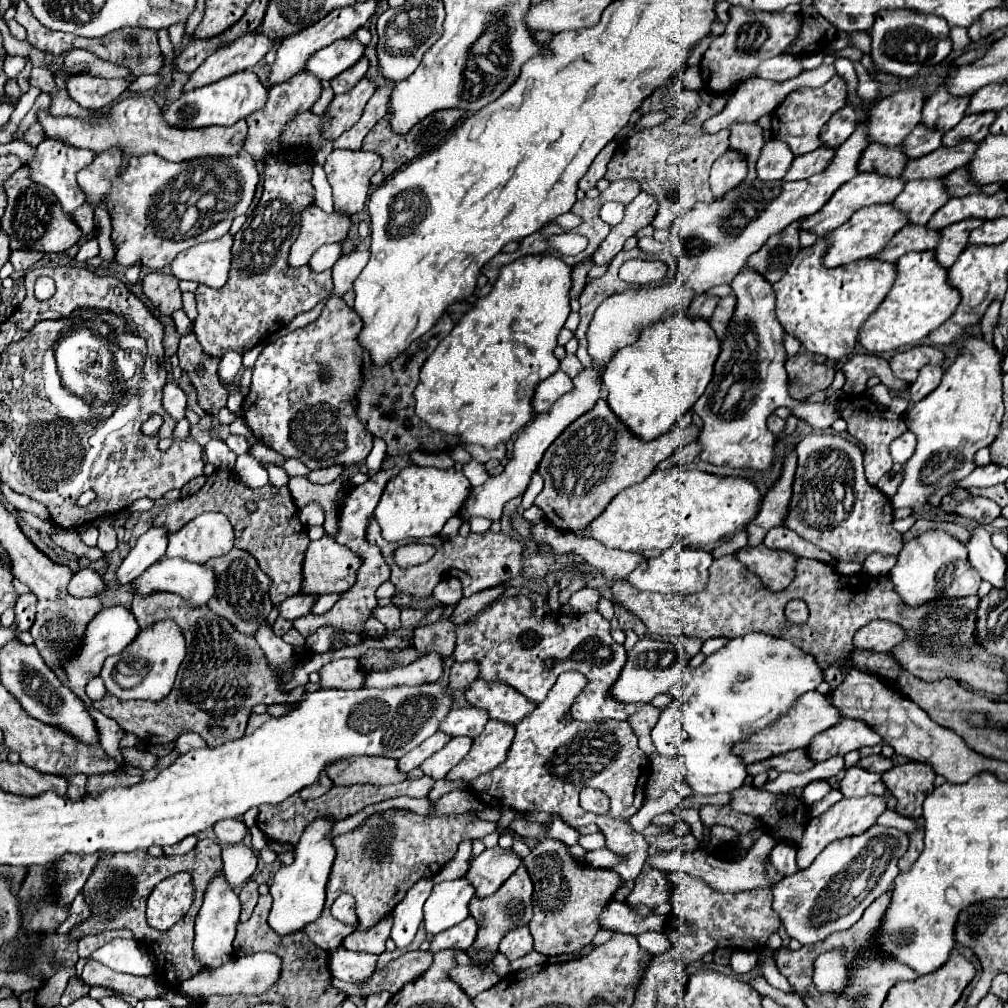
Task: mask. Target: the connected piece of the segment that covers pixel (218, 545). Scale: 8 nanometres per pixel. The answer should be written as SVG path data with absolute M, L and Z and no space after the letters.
M202 513L180 531L168 535L166 557L206 563L234 547L234 529L224 513Z

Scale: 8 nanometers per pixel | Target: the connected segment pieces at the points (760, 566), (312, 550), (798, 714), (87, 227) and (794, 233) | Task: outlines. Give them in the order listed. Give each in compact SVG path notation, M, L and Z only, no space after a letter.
M756 545L736 551L736 559L758 575L770 591L782 591L794 579L796 557L788 551L772 551L766 545Z
M332 537L312 541L304 557L302 593L326 595L346 593L354 585L360 567L360 555L336 543Z
M808 691L798 699L796 707L786 717L782 717L780 721L776 721L772 727L764 729L762 733L756 733L754 737L750 737L750 741L746 741L742 745L738 743L736 753L742 755L746 763L756 763L756 761L764 761L768 757L774 757L774 755L780 755L786 751L804 749L818 733L830 729L832 725L836 725L842 719L844 719L842 711L828 699L828 695L818 693L818 691Z
M84 203L80 209L76 209L72 213L72 217L78 223L78 227L82 229L82 235L88 235L92 231L92 227L94 227L94 209L90 209L90 205Z
M794 221L782 233L770 237L762 245L762 249L748 259L746 265L762 273L770 283L776 283L786 273L788 265L792 265L798 251L802 249L798 239L800 225L802 221Z

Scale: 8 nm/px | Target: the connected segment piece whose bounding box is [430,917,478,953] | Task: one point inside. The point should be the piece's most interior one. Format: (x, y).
(461, 936)

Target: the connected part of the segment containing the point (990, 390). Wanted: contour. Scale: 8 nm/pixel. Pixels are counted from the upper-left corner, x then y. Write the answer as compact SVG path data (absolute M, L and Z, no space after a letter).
M968 337L964 341L964 349L960 357L954 361L954 365L944 373L940 387L930 393L926 399L918 401L904 417L906 427L916 433L918 445L910 461L904 463L902 469L902 483L898 485L896 495L890 499L894 507L910 507L918 515L926 515L926 511L936 511L940 507L930 507L928 499L942 487L950 487L964 479L968 473L974 471L974 455L978 449L990 445L996 435L1000 433L1000 421L1004 413L1004 403L1002 403L1002 373L998 369L1000 363L1000 353L988 345L982 337Z

